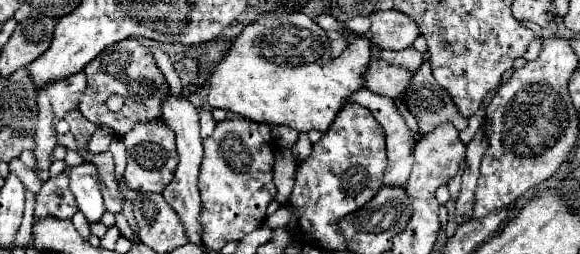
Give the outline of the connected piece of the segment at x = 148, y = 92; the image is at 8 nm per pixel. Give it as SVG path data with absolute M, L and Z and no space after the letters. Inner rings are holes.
M127 38L123 42L117 42L113 46L107 46L95 60L91 60L83 68L87 76L87 90L81 96L79 112L93 124L109 126L117 136L123 136L127 130L133 128L137 122L153 122L161 116L159 104L163 102L163 96L169 92L169 84L161 70L157 68L151 52L147 46L143 46L135 38ZM111 96L123 96L123 106L119 112L111 112L105 106L105 100Z

